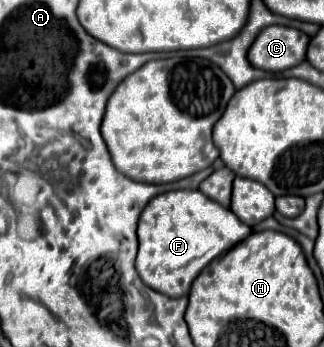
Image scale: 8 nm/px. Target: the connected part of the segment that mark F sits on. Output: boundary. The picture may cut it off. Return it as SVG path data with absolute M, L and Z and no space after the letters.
M174 190L158 194L148 202L144 212L140 214L138 222L138 258L136 258L136 270L146 286L150 286L156 292L162 292L166 296L178 298L186 296L190 290L190 284L194 278L220 254L230 250L234 244L244 240L252 232L250 226L246 226L232 210L216 204L214 200L208 200L200 190Z

